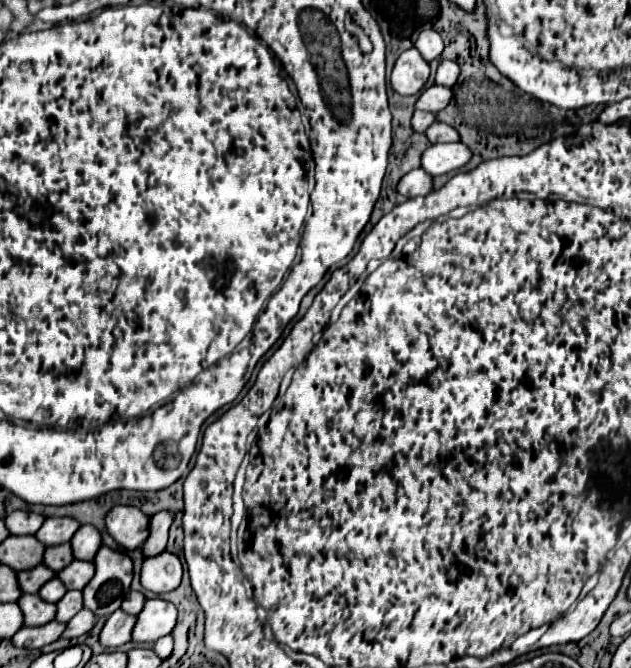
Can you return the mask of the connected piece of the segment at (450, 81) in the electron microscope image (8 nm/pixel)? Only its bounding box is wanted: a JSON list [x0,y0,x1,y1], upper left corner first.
[435,61,459,87]

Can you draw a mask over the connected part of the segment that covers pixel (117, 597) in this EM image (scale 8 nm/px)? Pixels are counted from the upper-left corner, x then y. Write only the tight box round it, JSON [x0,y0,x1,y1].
[81,545,133,617]

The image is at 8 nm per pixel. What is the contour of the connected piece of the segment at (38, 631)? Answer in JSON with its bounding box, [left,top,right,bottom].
[11,621,63,649]

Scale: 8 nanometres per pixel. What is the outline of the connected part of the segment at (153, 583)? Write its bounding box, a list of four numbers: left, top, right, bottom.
[141,551,181,593]

